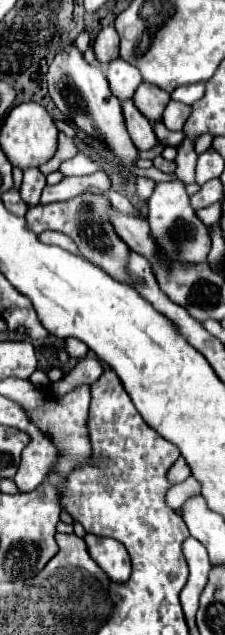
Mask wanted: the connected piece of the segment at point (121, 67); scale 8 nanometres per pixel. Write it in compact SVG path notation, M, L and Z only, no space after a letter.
M116 58L108 64L108 70L106 70L106 78L112 86L112 94L118 98L118 100L124 100L124 98L132 98L138 84L142 82L142 76L140 76L140 70L132 64L128 64L126 60L122 58Z

